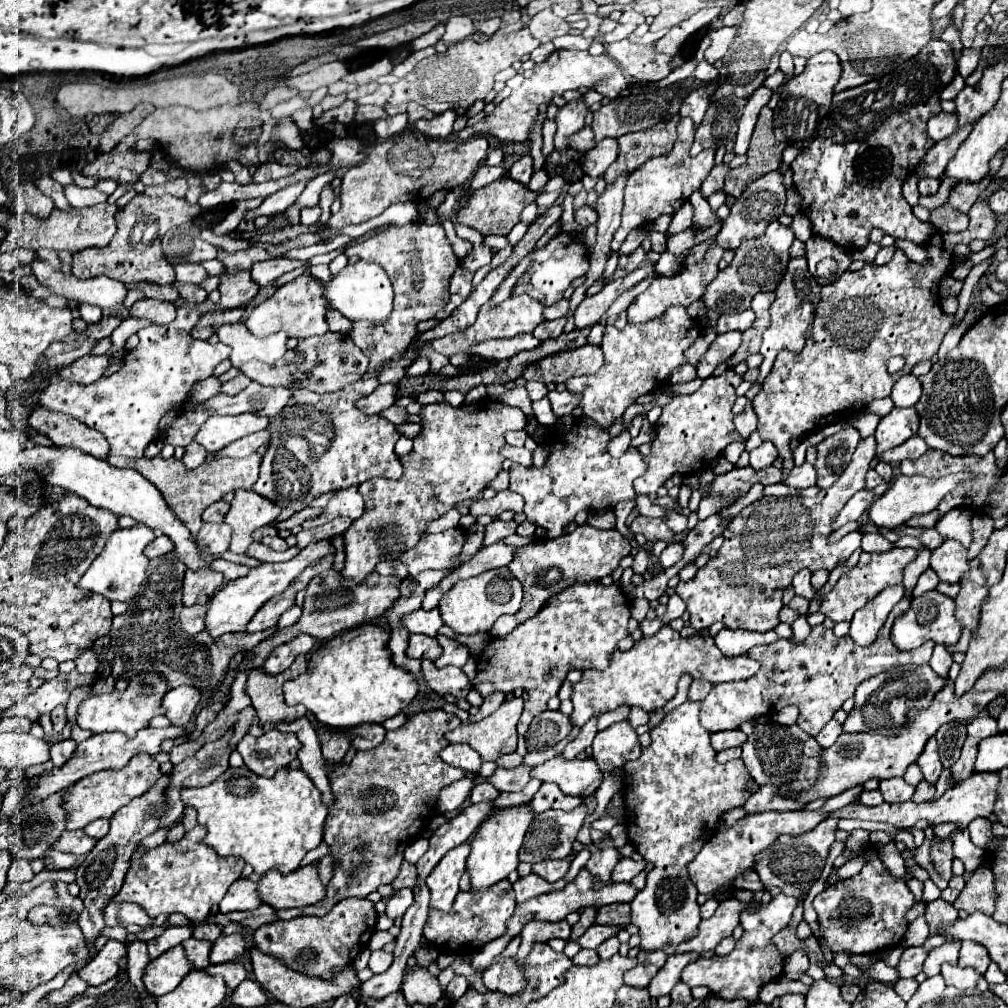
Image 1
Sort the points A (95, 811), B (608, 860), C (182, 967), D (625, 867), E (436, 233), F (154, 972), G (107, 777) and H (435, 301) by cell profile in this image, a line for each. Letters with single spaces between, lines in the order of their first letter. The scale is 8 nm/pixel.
A G
B
C F
D
E H

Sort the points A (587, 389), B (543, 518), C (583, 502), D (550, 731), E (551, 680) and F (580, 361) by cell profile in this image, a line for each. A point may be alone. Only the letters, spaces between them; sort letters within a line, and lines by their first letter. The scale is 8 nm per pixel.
A
B C
D
E
F

